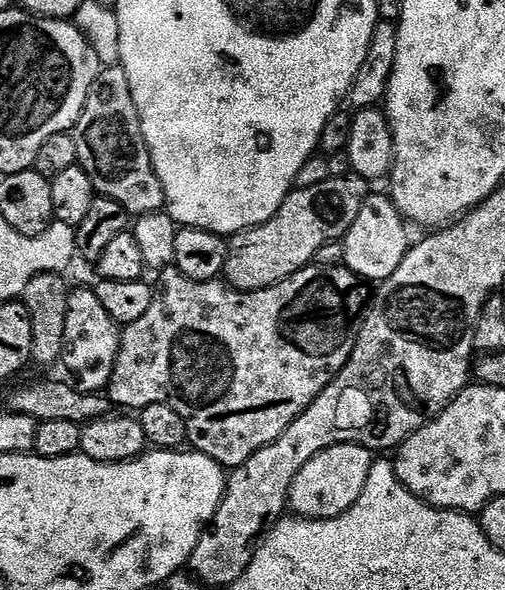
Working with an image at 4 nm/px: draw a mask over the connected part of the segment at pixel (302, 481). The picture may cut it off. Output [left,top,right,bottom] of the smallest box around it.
[289,443,376,521]

